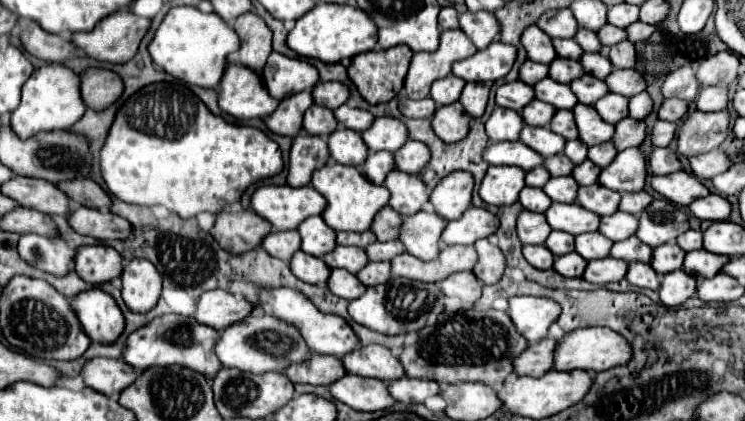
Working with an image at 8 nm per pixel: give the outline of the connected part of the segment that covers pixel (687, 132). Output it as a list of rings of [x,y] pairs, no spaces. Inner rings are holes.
[[[729,111],[689,113],[677,133],[677,151],[685,157],[693,157],[717,149],[729,133],[729,121]]]

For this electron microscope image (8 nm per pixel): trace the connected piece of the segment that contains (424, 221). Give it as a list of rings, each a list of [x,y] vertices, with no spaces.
[[[419,211],[405,217],[399,241],[407,247],[407,253],[415,255],[421,261],[433,261],[439,253],[439,237],[447,221],[429,211]]]

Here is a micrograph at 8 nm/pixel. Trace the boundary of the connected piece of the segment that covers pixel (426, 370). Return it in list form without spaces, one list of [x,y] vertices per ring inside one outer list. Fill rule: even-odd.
[[[467,309],[457,313],[443,313],[433,327],[425,327],[419,333],[415,345],[405,345],[399,361],[405,367],[407,377],[431,379],[437,383],[503,383],[513,375],[513,357],[525,351],[525,337],[517,333],[511,317],[503,311]]]

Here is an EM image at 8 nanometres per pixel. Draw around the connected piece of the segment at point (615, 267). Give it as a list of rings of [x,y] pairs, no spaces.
[[[605,257],[605,259],[597,259],[597,261],[589,261],[583,279],[595,285],[605,285],[611,281],[621,281],[625,279],[629,263],[621,261],[621,259],[613,259],[613,257]]]

